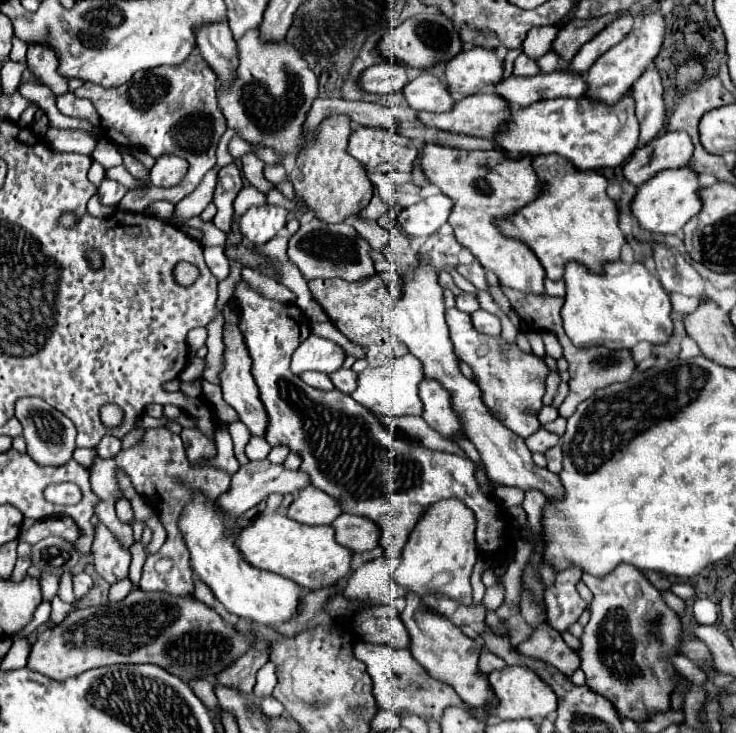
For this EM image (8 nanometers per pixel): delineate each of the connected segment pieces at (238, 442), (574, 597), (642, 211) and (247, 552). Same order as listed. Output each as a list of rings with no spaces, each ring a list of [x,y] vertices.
[[[240,420],[227,425],[228,431],[232,436],[234,454],[240,465],[245,465],[249,459],[245,455],[245,446],[249,441],[250,432]]]
[[[566,568],[556,574],[554,584],[548,588],[548,626],[556,632],[566,632],[580,614],[586,610],[586,602],[576,592],[576,582],[582,572],[578,568]]]
[[[684,166],[676,170],[662,170],[638,188],[638,194],[632,202],[632,212],[642,228],[662,234],[676,234],[692,216],[696,216],[702,210],[698,190],[700,190],[698,172],[694,168]]]
[[[278,512],[264,514],[256,520],[256,524],[244,528],[236,544],[244,558],[256,568],[286,576],[308,590],[328,588],[346,578],[350,572],[350,562],[354,558],[354,552],[334,540],[332,526],[306,526]]]

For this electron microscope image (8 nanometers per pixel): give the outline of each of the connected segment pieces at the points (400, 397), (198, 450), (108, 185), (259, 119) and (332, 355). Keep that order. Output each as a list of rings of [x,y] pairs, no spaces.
[[[406,354],[402,358],[396,358],[388,366],[382,368],[368,368],[358,376],[358,388],[352,392],[356,400],[374,414],[382,416],[420,416],[424,412],[424,404],[418,398],[418,384],[424,380],[424,368],[422,362]]]
[[[182,428],[180,436],[186,446],[190,462],[198,462],[200,458],[212,458],[216,454],[214,442],[204,438],[204,434],[198,428]]]
[[[106,178],[98,188],[98,198],[100,198],[100,204],[104,204],[104,206],[116,206],[124,198],[126,192],[128,190],[122,184]]]
[[[248,30],[236,40],[238,66],[236,78],[228,86],[218,88],[218,104],[228,120],[230,128],[236,128],[240,138],[250,144],[272,146],[276,152],[286,156],[292,150],[300,150],[310,134],[304,134],[302,122],[306,110],[310,110],[318,96],[316,74],[308,68],[298,48],[286,40],[268,42],[260,38],[260,30]]]
[[[310,334],[292,354],[290,370],[294,374],[302,374],[306,370],[332,374],[334,370],[338,370],[342,366],[344,358],[346,358],[346,354],[336,342]]]

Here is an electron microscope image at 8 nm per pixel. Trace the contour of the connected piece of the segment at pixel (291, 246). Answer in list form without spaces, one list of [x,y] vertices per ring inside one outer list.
[[[312,218],[290,238],[286,254],[308,282],[314,278],[342,278],[348,282],[358,282],[376,274],[368,252],[368,242],[350,224],[326,224],[318,218]]]

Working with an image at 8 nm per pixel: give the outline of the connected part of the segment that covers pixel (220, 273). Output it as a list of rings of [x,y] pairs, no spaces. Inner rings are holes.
[[[206,246],[204,248],[204,260],[210,268],[210,272],[218,278],[218,282],[226,280],[230,274],[230,264],[222,254],[222,246]]]

